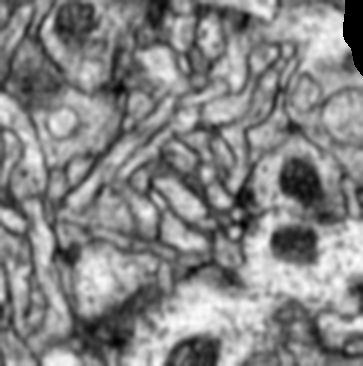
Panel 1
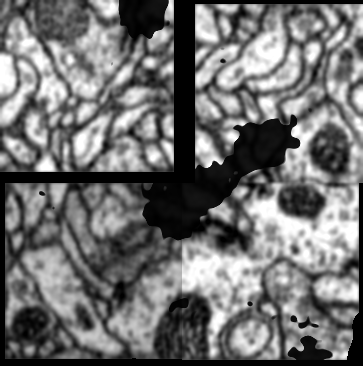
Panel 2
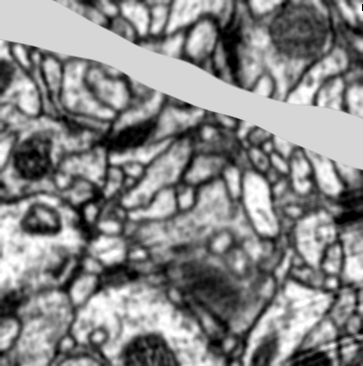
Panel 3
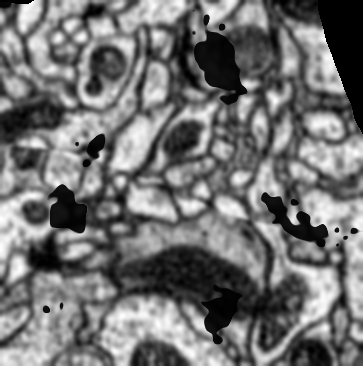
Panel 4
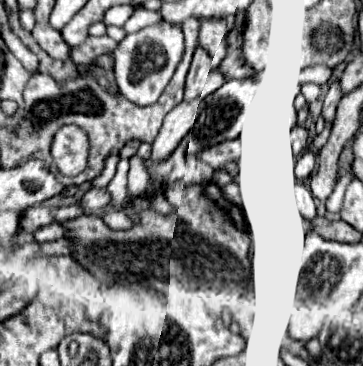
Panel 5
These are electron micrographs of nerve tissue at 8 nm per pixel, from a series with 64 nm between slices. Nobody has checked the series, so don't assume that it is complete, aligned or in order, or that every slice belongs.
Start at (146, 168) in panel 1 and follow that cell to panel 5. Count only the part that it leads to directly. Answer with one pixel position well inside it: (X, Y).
(218, 157)

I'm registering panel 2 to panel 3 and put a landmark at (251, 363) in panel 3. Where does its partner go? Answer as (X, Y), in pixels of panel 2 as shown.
(88, 313)

